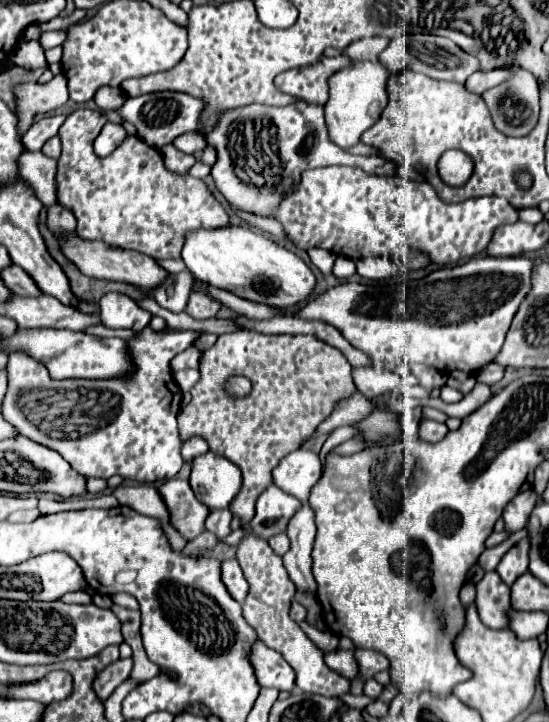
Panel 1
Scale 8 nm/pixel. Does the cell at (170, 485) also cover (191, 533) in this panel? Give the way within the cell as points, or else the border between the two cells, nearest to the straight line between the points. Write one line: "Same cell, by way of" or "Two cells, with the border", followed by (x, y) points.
Same cell, by way of (188, 533)

